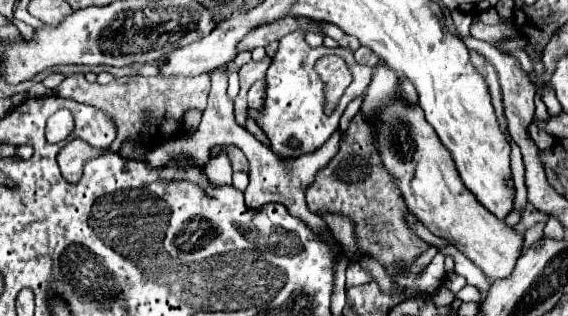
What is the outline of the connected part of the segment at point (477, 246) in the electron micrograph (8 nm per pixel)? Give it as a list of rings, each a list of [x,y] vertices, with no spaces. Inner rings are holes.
[[[384,62],[374,66],[360,112],[374,130],[374,148],[402,192],[408,210],[414,210],[416,218],[428,226],[434,236],[450,240],[450,244],[472,260],[490,280],[510,276],[520,256],[522,236],[508,228],[502,220],[494,218],[468,192],[454,168],[450,152],[438,140],[434,128],[426,122],[422,110],[400,98],[400,78]],[[408,174],[414,174],[410,182]]]

